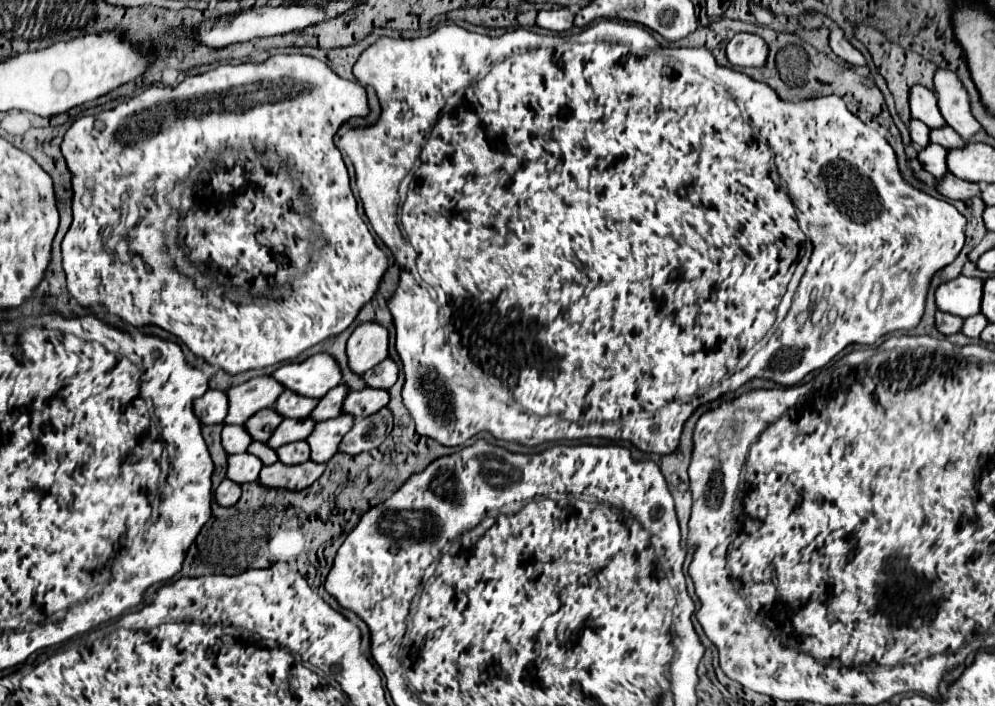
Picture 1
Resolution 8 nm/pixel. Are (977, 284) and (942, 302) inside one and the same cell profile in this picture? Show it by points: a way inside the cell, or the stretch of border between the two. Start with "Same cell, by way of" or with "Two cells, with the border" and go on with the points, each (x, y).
Same cell, by way of (959, 296)

